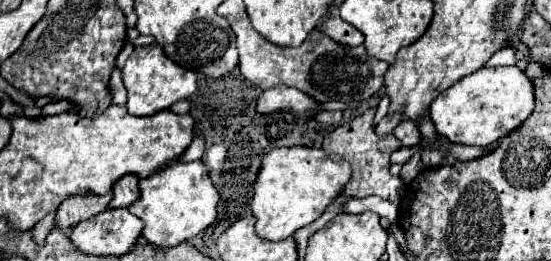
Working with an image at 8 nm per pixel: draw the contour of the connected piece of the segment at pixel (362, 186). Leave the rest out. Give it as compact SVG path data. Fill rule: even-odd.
M369 108L367 112L359 114L357 118L353 118L351 122L339 126L337 130L333 130L331 134L325 136L323 140L323 150L327 152L335 152L341 158L345 158L351 168L353 168L353 176L349 180L349 184L345 186L345 196L351 198L367 198L367 196L381 196L393 204L399 204L403 200L405 194L405 186L399 178L391 176L389 172L389 156L401 148L401 142L393 136L393 134L385 134L379 136L375 132L373 126L373 118L375 118L375 108Z

